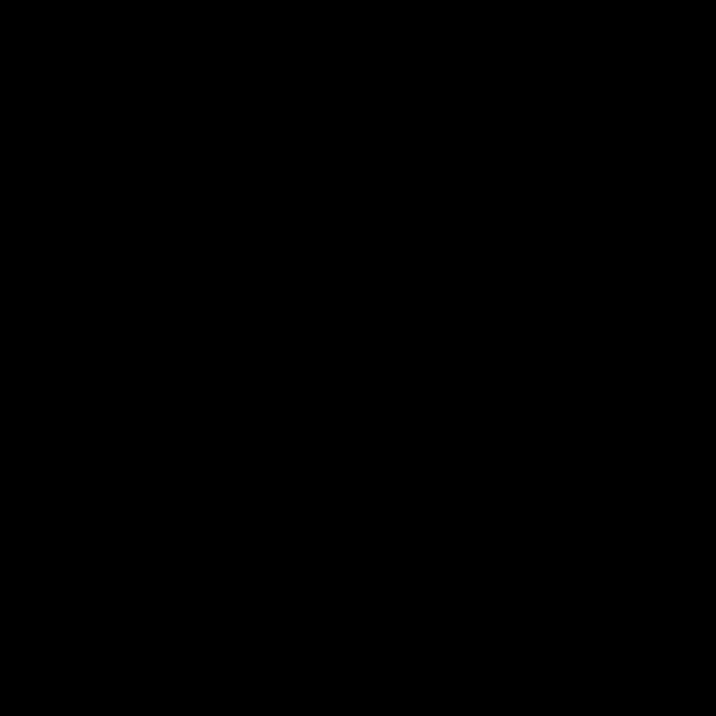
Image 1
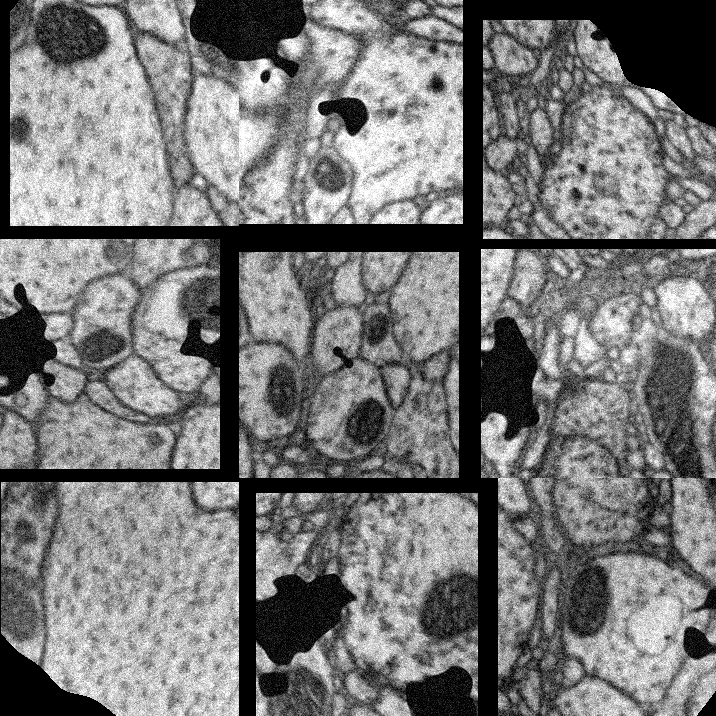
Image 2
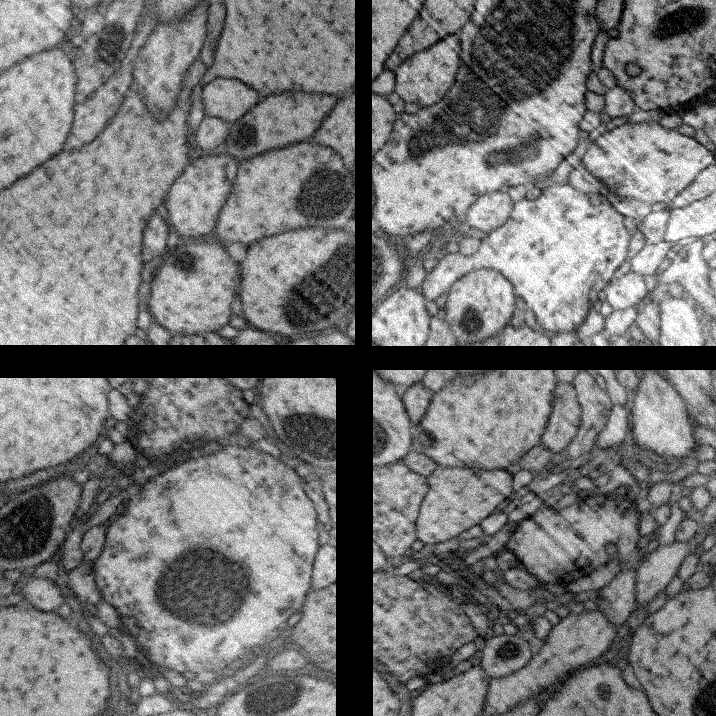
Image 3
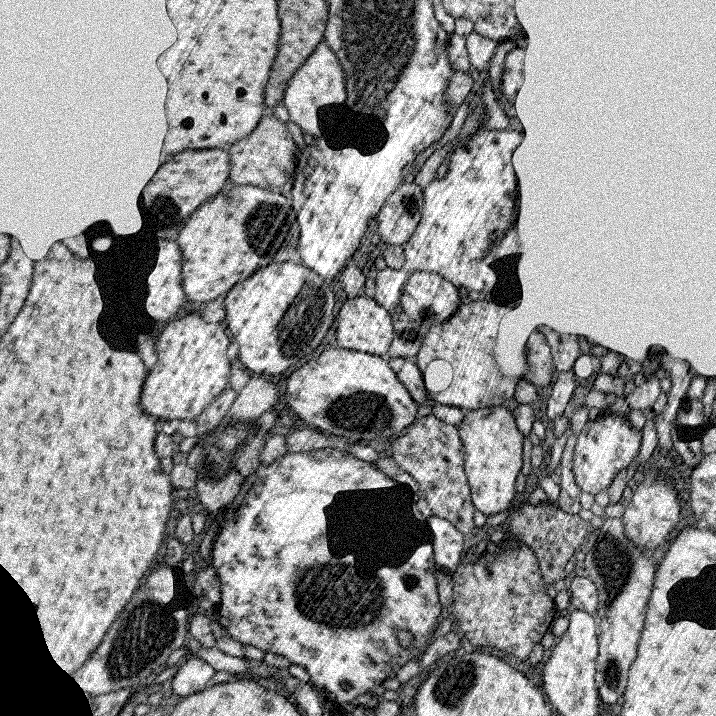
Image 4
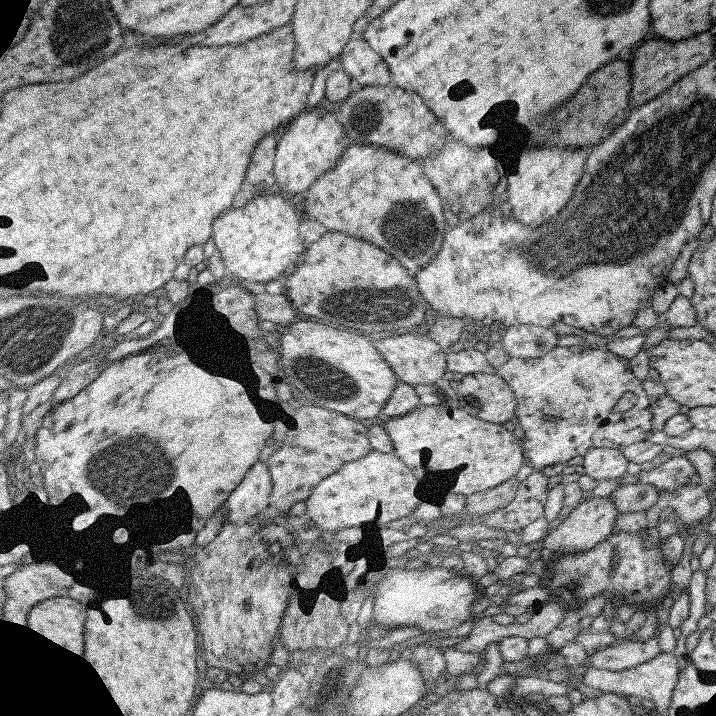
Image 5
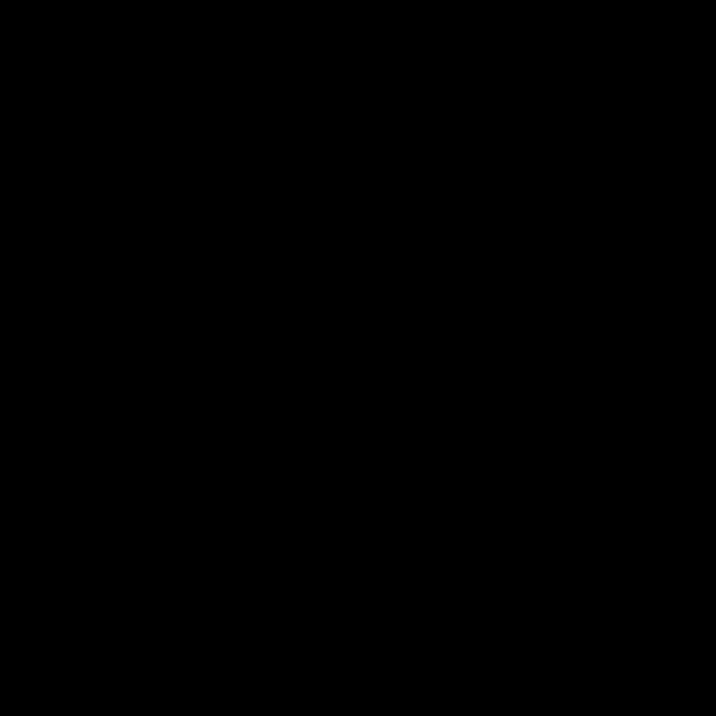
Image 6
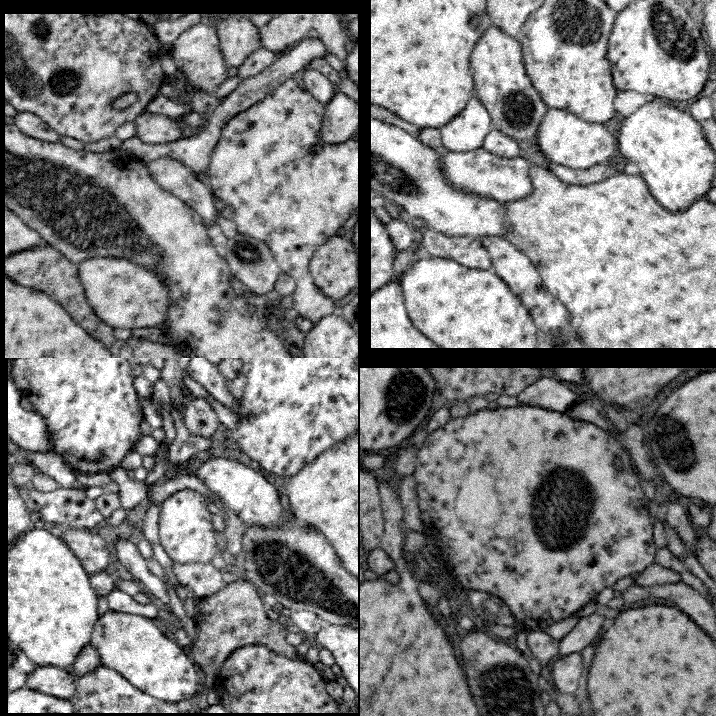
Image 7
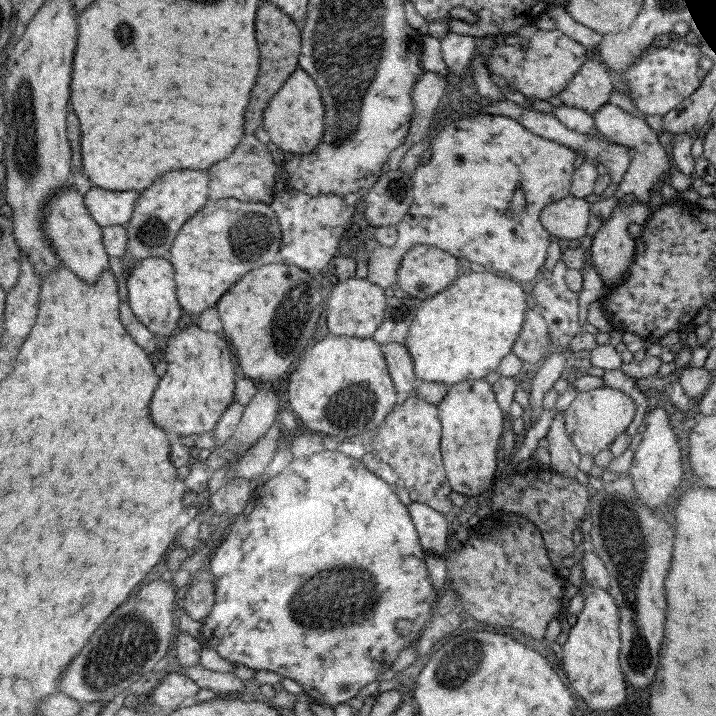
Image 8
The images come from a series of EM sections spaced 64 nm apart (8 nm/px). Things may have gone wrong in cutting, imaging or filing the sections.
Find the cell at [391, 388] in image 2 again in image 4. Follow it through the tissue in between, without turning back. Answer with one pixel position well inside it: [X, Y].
[405, 371]

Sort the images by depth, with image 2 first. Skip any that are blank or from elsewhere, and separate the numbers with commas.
2, 7, 8, 4, 5, 3

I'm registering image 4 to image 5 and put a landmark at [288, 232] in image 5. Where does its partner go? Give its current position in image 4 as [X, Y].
[203, 330]

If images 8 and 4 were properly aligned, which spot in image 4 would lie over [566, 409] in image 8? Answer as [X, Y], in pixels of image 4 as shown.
[575, 442]

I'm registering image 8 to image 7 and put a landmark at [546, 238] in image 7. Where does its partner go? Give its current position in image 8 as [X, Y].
[62, 324]

